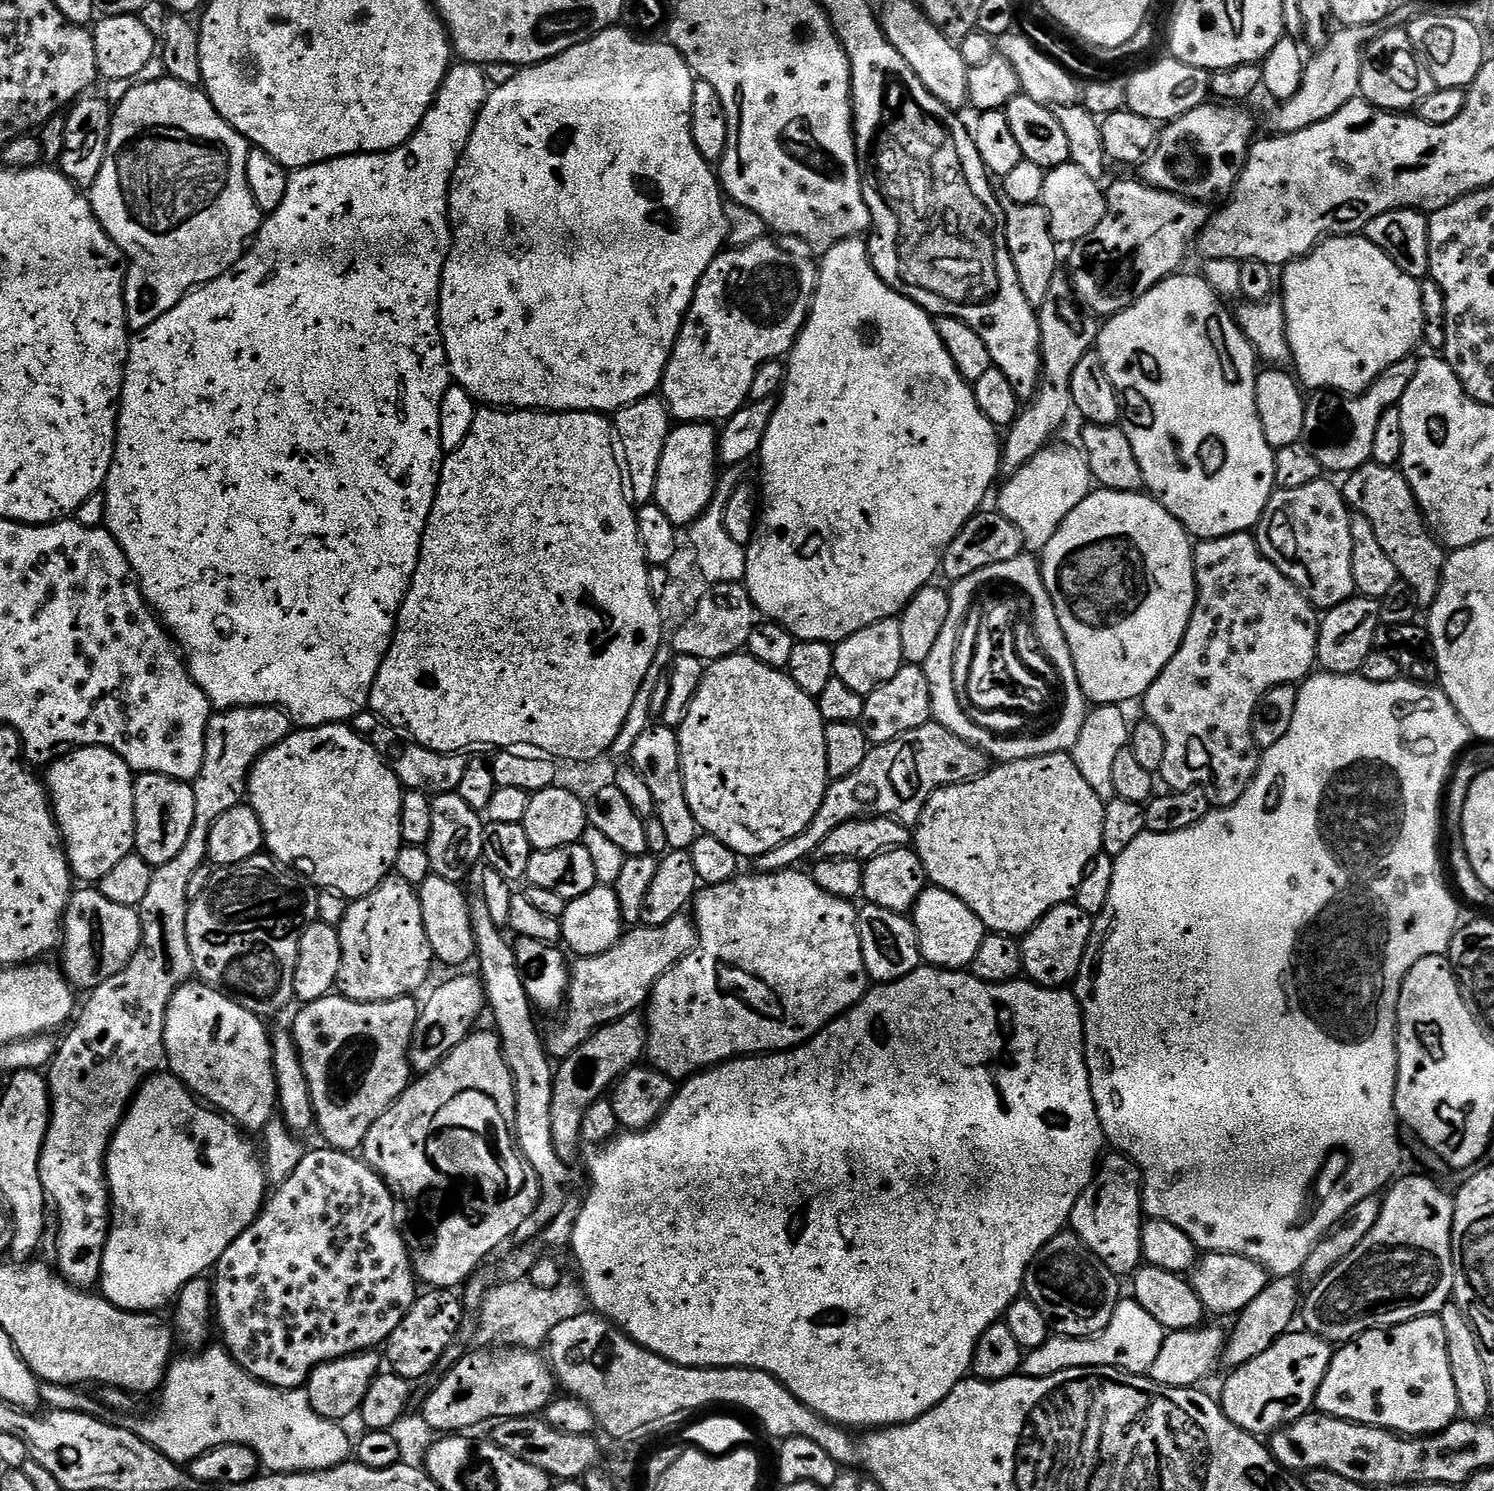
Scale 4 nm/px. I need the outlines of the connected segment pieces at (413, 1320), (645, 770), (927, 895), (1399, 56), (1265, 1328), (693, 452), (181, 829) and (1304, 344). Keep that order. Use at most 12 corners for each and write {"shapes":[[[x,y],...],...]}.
{"shapes":[[[450,1288],[417,1295],[390,1334],[386,1364],[417,1382],[464,1324]],[[652,722],[631,767],[654,798],[654,820],[672,850],[701,835],[675,728]],[[925,887],[910,919],[921,961],[971,966],[986,935],[966,902]],[[1400,26],[1364,50],[1360,96],[1404,114],[1434,78]],[[1296,1276],[1269,1279],[1239,1313],[1222,1364],[1266,1354],[1302,1308]],[[677,423],[658,466],[654,503],[677,529],[707,510],[717,429]],[[134,780],[135,855],[170,862],[194,826],[191,783]],[[1363,234],[1283,265],[1305,389],[1359,394],[1424,335],[1421,281]]]}

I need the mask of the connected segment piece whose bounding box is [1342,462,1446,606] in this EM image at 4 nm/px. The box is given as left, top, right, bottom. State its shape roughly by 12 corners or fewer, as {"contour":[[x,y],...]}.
{"contour":[[1399,467],[1347,473],[1365,516],[1401,581],[1431,606],[1445,549]]}

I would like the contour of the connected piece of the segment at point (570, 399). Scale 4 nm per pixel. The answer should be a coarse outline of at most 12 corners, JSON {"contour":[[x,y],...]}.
{"contour":[[613,26],[493,87],[440,333],[497,410],[661,387],[726,197]]}

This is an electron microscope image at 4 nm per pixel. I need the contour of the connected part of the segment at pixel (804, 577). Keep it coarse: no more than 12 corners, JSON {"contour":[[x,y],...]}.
{"contour":[[843,240],[758,453],[743,583],[835,646],[899,617],[1002,440]]}

